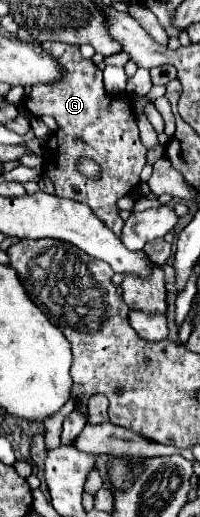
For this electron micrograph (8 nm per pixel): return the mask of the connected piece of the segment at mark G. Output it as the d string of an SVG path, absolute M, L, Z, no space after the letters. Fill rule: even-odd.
M46 41L42 47L66 65L66 81L58 81L58 85L34 85L32 99L28 95L24 101L34 115L50 115L58 123L56 133L52 133L46 143L48 161L44 161L42 177L54 183L54 195L86 203L94 215L118 235L124 221L116 201L138 189L140 171L146 165L146 147L140 141L130 99L110 99L102 83L102 71L92 61L80 57L78 45ZM80 157L90 157L100 163L102 175L98 181L86 179L76 171L76 161Z

